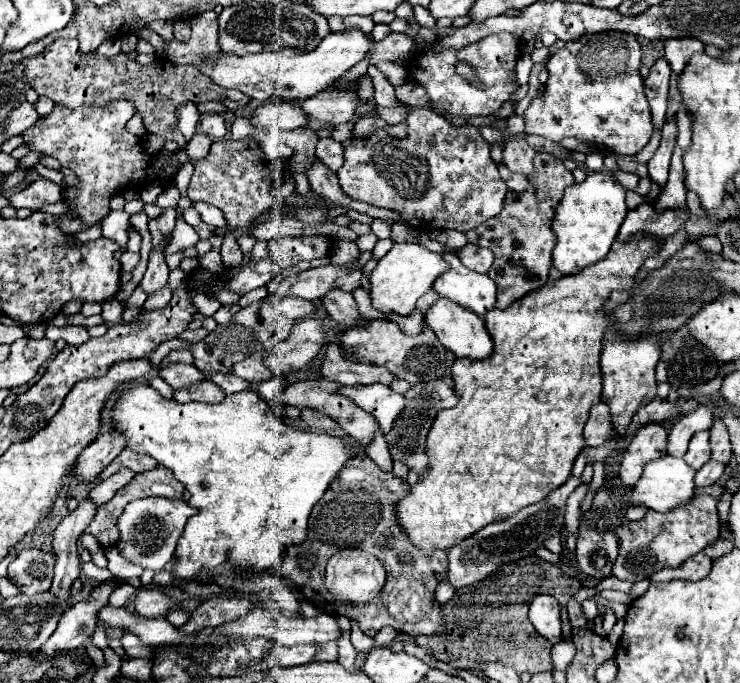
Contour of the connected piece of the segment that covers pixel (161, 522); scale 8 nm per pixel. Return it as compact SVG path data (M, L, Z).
M168 498L134 500L124 508L124 514L116 522L116 528L120 532L120 540L116 542L116 548L128 562L158 572L174 556L174 548L182 534L182 528L186 524L186 520L190 516L194 516L196 512L198 510L194 506L190 506L182 500L168 500Z

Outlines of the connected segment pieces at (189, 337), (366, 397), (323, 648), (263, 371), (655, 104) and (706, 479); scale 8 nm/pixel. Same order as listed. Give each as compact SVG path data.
M198 328L198 330L186 330L186 332L180 332L180 340L182 342L190 342L190 344L194 344L194 342L200 342L204 336L208 336L208 332L206 332L206 328Z
M386 384L340 386L338 394L350 398L358 408L372 414L384 434L392 428L396 416L402 412L402 406L406 404L406 398L398 392L394 392Z
M328 642L328 644L318 644L318 652L314 656L318 662L336 662L338 660L338 644Z
M258 352L256 356L248 358L248 360L242 360L240 364L232 366L232 372L234 376L238 378L244 378L248 382L264 382L272 376L272 372L268 372L268 368L264 368L264 356L268 352Z
M658 60L652 68L648 78L644 80L644 94L650 104L652 124L656 130L662 128L666 122L666 96L668 96L668 80L672 70L668 68L666 60Z
M714 460L706 462L694 476L694 484L696 486L710 486L710 484L716 484L720 480L724 472L724 464L716 464Z

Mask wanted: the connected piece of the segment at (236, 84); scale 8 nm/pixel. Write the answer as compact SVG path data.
M344 28L342 32L332 32L328 34L320 46L314 52L306 52L306 54L298 54L298 56L284 56L282 52L262 52L262 54L250 54L250 56L234 56L234 54L226 54L226 52L218 52L214 58L202 58L200 64L200 72L204 76L208 76L214 84L222 86L222 88L236 88L244 94L248 94L252 100L268 100L268 98L284 98L284 100L306 100L312 98L314 94L322 92L326 86L330 86L332 82L336 82L342 74L346 74L354 64L358 64L360 60L364 60L364 56L370 50L370 34L362 32L360 28Z

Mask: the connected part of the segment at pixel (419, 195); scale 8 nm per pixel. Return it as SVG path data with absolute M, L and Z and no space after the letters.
M412 106L406 122L406 138L392 138L384 128L378 128L368 138L352 138L344 146L344 164L340 172L336 172L344 194L354 200L398 212L418 232L442 228L468 232L470 228L480 226L502 210L508 188L504 180L498 178L498 168L496 162L490 158L488 142L474 126L454 126L434 110Z

